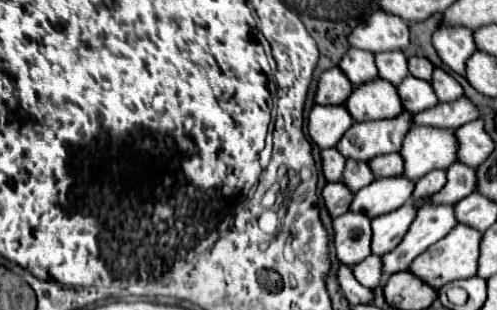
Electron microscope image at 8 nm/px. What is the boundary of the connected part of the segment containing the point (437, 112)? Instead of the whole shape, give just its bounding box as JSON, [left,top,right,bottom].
[413,97,479,129]

